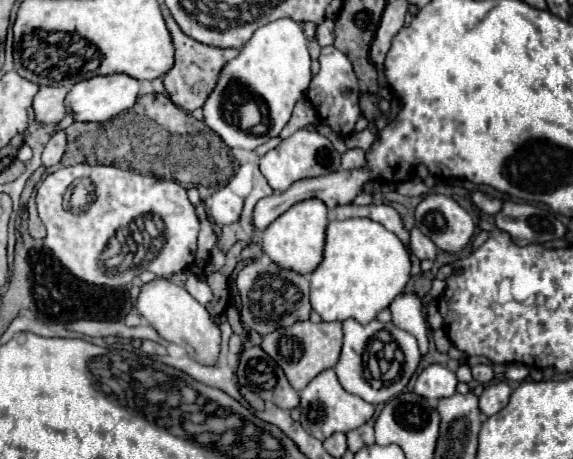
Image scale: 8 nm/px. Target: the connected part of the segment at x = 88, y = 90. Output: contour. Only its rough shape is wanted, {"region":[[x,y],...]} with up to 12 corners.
{"region":[[94,76],[66,94],[78,122],[106,122],[134,106],[140,82]]}

